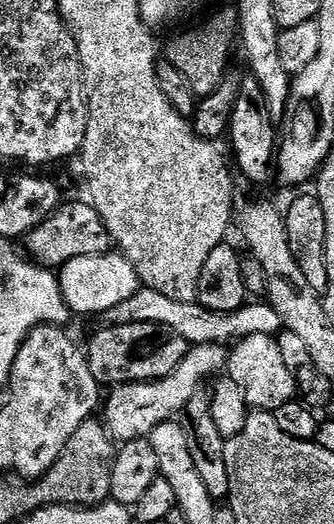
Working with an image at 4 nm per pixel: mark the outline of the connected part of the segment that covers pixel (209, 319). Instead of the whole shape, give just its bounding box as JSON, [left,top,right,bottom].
[109,287,285,346]

